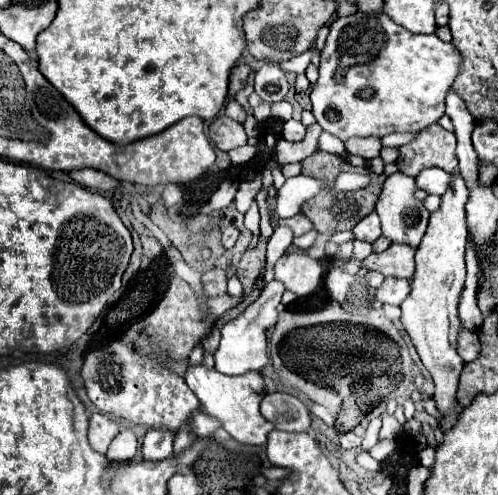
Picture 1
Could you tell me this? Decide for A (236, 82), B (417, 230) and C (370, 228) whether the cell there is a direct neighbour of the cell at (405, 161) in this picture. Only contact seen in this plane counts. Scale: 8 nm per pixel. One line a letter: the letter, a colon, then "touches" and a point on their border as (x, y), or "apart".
A: apart
B: touches (406, 174)
C: apart

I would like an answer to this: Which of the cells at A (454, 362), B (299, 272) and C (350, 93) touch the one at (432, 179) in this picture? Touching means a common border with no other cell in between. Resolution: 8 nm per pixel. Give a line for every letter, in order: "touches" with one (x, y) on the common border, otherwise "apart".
A: touches (448, 185)
B: apart
C: apart

